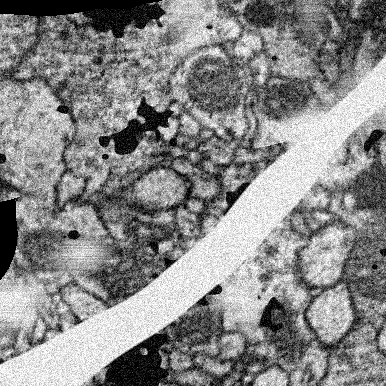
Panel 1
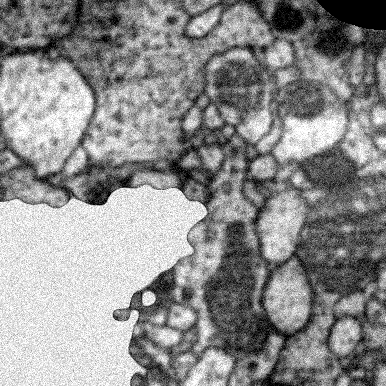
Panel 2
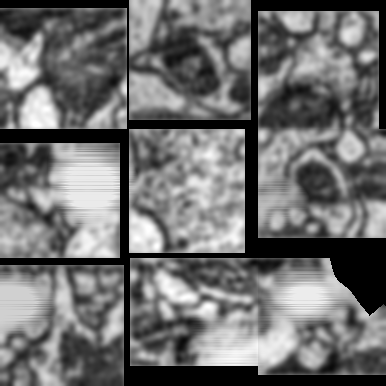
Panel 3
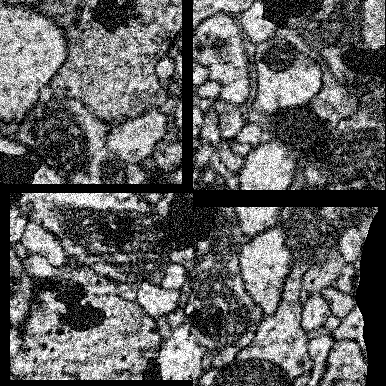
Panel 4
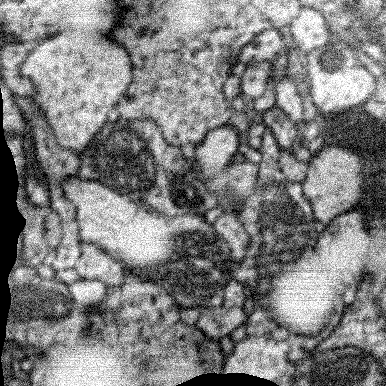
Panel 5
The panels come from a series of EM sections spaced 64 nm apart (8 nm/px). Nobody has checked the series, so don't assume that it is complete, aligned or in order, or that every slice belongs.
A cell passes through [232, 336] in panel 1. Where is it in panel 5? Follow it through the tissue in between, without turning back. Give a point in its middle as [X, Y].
[235, 292]

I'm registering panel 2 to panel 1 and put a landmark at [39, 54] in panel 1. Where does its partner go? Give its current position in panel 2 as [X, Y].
[65, 35]

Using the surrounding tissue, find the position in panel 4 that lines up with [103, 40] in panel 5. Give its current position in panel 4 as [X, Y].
[45, 11]

